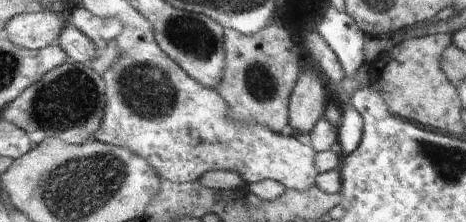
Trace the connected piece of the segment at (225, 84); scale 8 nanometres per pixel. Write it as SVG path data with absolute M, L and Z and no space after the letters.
M281 23L252 35L241 34L235 29L224 29L224 67L214 91L227 103L228 118L235 123L261 125L276 133L286 133L289 127L288 104L300 75L299 56L301 52L292 39L292 32Z

